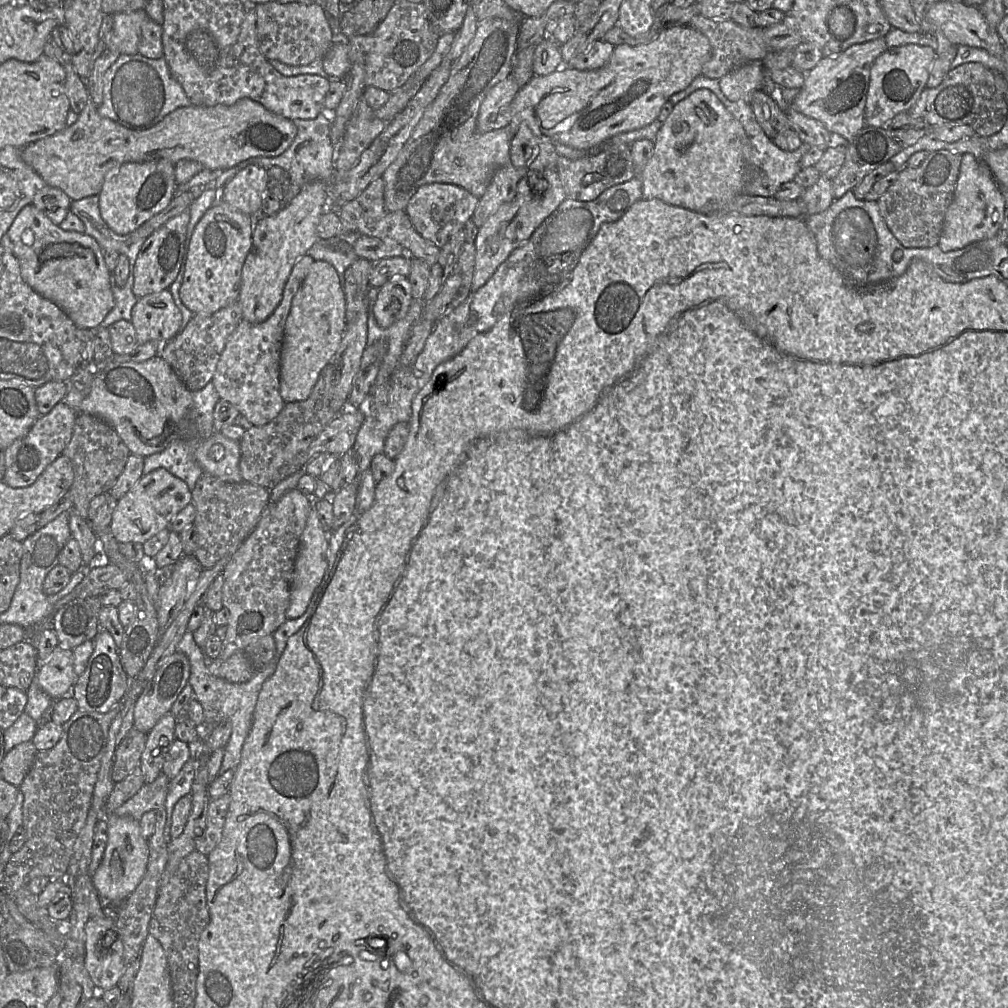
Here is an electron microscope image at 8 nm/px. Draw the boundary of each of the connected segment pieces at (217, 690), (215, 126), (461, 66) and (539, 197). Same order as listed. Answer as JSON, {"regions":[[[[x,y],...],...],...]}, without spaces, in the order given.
{"regions":[[[[314,597],[312,598],[306,612],[299,618],[287,619],[274,633],[276,651],[273,659],[254,677],[245,683],[231,683],[222,678],[212,675],[206,665],[206,656],[197,645],[191,631],[186,631],[177,645],[177,652],[184,654],[190,662],[190,677],[188,683],[191,685],[195,698],[204,708],[205,723],[220,723],[229,721],[232,726],[232,733],[227,745],[224,747],[224,756],[220,767],[219,775],[229,769],[236,769],[240,763],[242,749],[249,734],[253,712],[256,706],[258,695],[263,683],[275,672],[279,659],[281,658],[288,639],[298,632],[311,616],[315,607]]],[[[89,98],[75,124],[20,148],[20,157],[42,177],[46,185],[61,189],[71,200],[80,200],[99,195],[107,173],[124,163],[166,159],[176,164],[180,160],[187,159],[197,161],[209,170],[225,170],[251,158],[277,157],[290,147],[296,135],[297,127],[293,120],[271,112],[249,98],[240,99],[233,105],[211,107],[190,105],[177,108],[155,126],[142,131],[130,130],[100,116],[97,106]]],[[[499,18],[478,21],[475,36],[451,69],[449,78],[441,87],[437,97],[425,110],[417,126],[404,144],[395,160],[382,175],[384,181],[385,208],[390,212],[405,211],[411,197],[419,187],[432,183],[460,186],[480,198],[489,185],[495,171],[510,161],[511,139],[517,132],[516,124],[481,133],[477,130],[480,106],[488,91],[512,72],[520,22]]],[[[547,168],[541,173],[547,181],[547,188],[543,193],[534,192],[528,179],[522,177],[517,184],[515,198],[502,204],[479,228],[475,238],[476,255],[471,293],[481,288],[511,252],[524,244],[543,220],[567,198],[556,168]]]]}

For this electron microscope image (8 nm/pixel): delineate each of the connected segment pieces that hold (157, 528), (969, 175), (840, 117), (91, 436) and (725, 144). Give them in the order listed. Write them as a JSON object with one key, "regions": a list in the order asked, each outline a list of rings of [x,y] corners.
{"regions":[[[[158,468],[146,475],[118,500],[112,515],[110,530],[119,543],[144,544],[147,540],[167,529],[172,519],[192,502],[192,492],[187,484],[168,472]]],[[[962,154],[954,197],[945,214],[938,247],[943,252],[950,252],[995,237],[1003,222],[1005,209],[1004,197],[994,177],[981,171],[979,160],[974,155]]],[[[878,38],[853,45],[838,55],[822,58],[812,70],[805,73],[804,84],[793,102],[787,106],[777,101],[779,107],[783,111],[790,109],[820,122],[833,135],[834,144],[851,142],[865,127],[865,105],[871,66],[887,50],[885,39]]],[[[79,413],[72,438],[62,455],[70,459],[74,470],[74,481],[68,490],[73,496],[72,510],[87,520],[90,501],[95,496],[111,490],[124,470],[130,451],[108,423],[96,416]]],[[[699,89],[674,105],[653,141],[653,152],[640,179],[642,199],[659,199],[667,204],[708,214],[742,195],[745,164],[743,148],[748,139],[741,124],[726,110],[719,99],[707,89]]]]}

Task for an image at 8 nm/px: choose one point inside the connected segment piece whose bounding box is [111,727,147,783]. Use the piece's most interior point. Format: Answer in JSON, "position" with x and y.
{"position":[128,754]}

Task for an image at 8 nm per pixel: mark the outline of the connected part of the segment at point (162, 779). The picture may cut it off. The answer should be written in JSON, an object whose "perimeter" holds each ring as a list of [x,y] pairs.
{"perimeter":[[[161,773],[152,783],[144,784],[133,797],[113,813],[119,817],[130,816],[140,820],[144,813],[165,807],[169,781],[170,779]]]}

